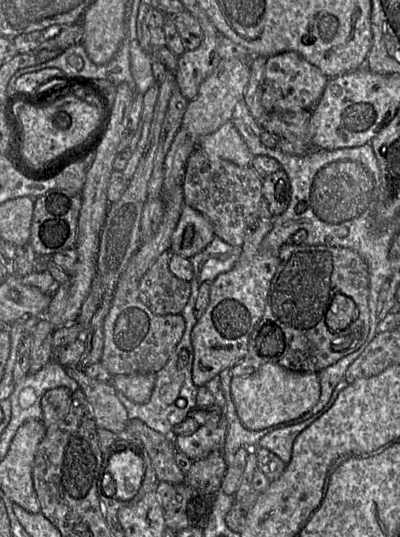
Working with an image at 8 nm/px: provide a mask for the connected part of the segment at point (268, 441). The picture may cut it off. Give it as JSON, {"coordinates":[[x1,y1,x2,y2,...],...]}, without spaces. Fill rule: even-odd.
{"coordinates":[[322,411,296,425,276,429,262,437,259,446,268,449,282,461,288,463,291,460,293,444,298,435,321,415]]}

